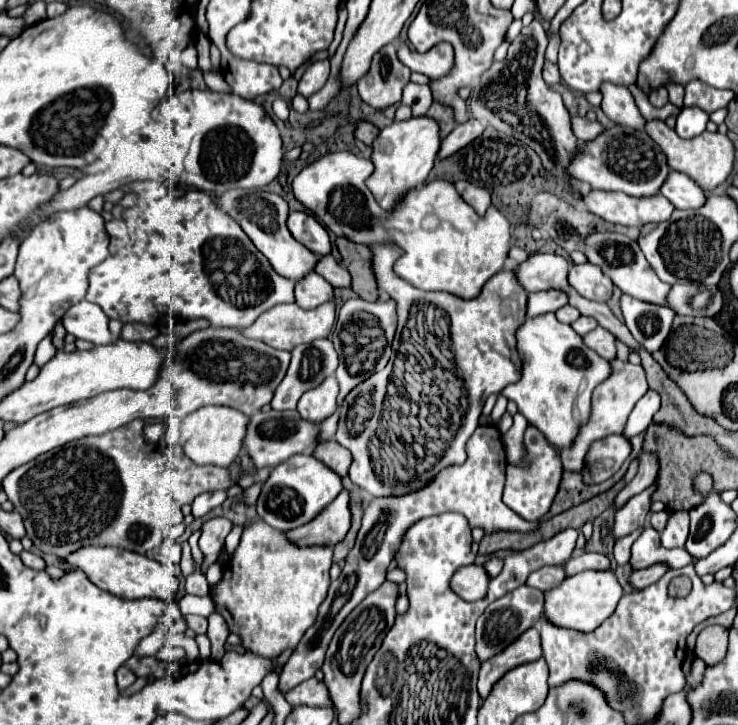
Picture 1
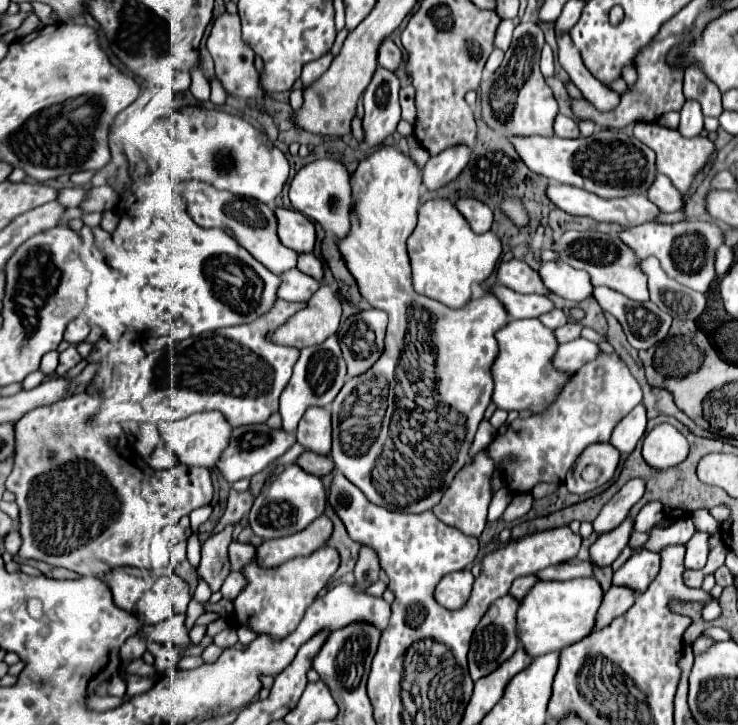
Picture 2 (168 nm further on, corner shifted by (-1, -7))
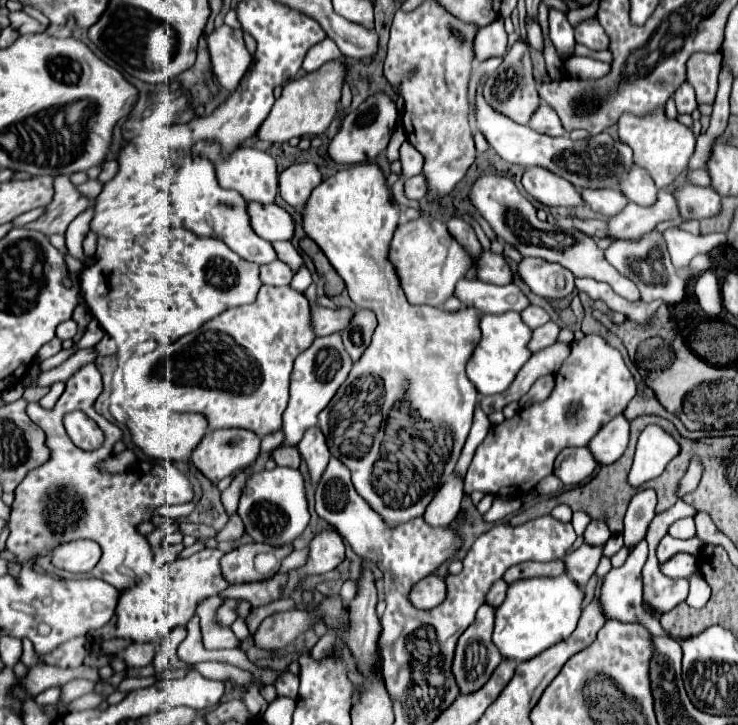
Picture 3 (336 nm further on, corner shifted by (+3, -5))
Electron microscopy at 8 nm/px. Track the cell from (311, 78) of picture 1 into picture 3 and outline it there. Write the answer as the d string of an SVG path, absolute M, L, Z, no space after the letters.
M325 38L323 42L315 44L307 56L305 56L305 62L303 62L303 70L305 72L315 72L319 70L325 62L329 62L331 58L341 58L341 50L335 46L335 42L331 42L331 38Z

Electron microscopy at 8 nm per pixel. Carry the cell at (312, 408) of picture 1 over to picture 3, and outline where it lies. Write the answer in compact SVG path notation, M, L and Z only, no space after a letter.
M315 426L315 428L311 428L311 430L305 432L305 436L303 436L303 440L299 442L297 448L299 448L301 458L307 462L311 484L317 484L319 478L323 476L325 468L327 468L329 458L331 458L329 450L327 450L325 436L323 436L321 430Z

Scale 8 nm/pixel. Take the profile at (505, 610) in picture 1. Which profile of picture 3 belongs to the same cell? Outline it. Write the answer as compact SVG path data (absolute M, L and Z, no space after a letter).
M481 606L477 610L477 616L473 620L473 624L459 636L457 646L455 646L455 656L453 656L453 674L455 674L455 682L459 686L461 694L473 694L475 690L479 690L493 674L493 670L499 666L501 662L501 654L495 648L493 640L491 640L491 632L493 632L493 618L495 618L495 608L493 606Z

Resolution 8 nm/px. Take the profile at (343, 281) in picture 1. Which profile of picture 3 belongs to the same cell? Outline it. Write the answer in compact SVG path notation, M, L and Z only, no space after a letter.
M273 242L273 246L275 246L275 252L277 252L277 258L281 262L285 262L291 270L297 270L303 264L301 254L297 252L297 248L291 242Z

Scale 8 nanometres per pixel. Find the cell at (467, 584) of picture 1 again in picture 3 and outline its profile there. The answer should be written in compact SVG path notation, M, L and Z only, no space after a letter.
M425 576L409 592L411 604L419 610L431 610L439 606L445 600L445 596L447 596L447 588L441 576Z

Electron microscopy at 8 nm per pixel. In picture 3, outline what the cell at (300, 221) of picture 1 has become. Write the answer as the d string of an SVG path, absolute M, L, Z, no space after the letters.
M247 202L247 214L251 218L251 226L253 226L255 234L259 234L263 240L267 240L267 242L291 240L293 218L277 204Z

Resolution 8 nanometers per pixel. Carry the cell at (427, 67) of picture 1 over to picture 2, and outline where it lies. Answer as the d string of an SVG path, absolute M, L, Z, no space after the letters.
M387 38L379 48L379 66L397 70L401 66L401 62L403 62L403 54L401 54L399 46L391 38Z

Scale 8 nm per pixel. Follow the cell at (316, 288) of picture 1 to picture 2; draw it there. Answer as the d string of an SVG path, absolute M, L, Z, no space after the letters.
M289 270L285 274L281 274L281 286L279 286L279 298L287 300L287 302L299 302L305 304L311 300L311 296L319 290L319 282L303 272Z

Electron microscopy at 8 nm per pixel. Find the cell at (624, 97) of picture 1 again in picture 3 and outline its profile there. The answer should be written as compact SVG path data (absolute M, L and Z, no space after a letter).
M555 8L549 10L549 40L561 54L573 56L573 46L575 46L573 28L567 22L567 16Z

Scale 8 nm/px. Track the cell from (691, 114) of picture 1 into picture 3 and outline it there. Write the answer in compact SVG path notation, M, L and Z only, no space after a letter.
M683 82L683 86L679 86L679 90L675 90L673 100L677 104L677 112L681 112L681 114L691 114L697 108L695 92L693 92L693 86L689 82Z

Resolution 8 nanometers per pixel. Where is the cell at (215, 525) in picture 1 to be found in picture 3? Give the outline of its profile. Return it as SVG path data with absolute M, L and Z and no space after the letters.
M205 548L185 560L173 560L159 574L147 576L139 582L139 586L121 592L115 610L117 626L113 638L125 638L131 642L163 642L169 638L173 628L187 626L187 622L195 616L199 602L221 594L227 588L219 568L221 556L223 552Z

